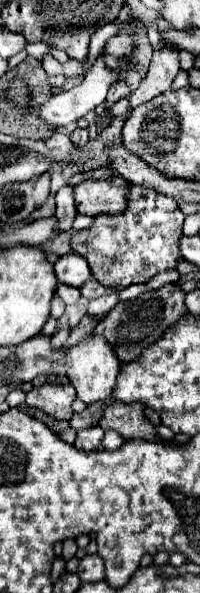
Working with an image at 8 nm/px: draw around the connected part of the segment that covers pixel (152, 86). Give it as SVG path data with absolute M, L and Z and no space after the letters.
M154 50L148 74L142 78L140 86L128 96L128 108L134 110L142 102L148 102L154 96L170 90L170 84L176 78L178 70L180 62L176 50Z

